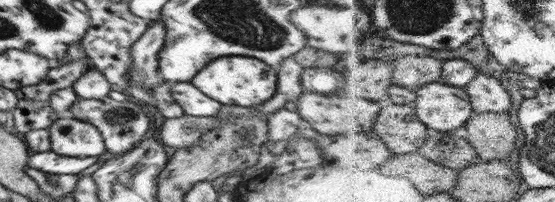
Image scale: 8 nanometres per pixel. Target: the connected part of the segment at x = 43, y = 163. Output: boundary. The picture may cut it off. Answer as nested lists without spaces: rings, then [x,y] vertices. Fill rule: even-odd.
[[[53,151],[32,153],[28,159],[28,166],[52,175],[79,175],[87,167],[103,161],[102,157],[70,157],[54,153]]]

